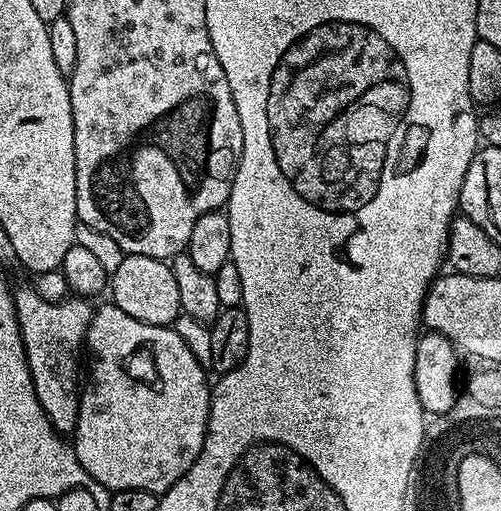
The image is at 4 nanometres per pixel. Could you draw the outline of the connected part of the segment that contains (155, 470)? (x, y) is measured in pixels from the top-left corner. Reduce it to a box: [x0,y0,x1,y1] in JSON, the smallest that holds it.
[72,303,212,495]

